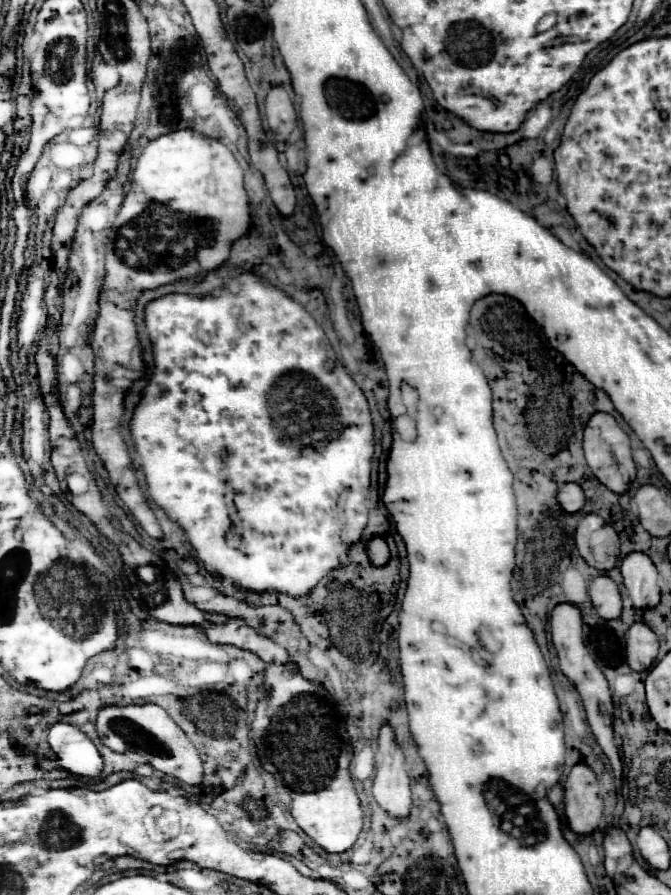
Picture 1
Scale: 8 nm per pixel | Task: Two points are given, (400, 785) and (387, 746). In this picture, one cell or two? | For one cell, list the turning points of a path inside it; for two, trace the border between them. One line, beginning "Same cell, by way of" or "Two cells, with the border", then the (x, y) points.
Same cell, by way of (401, 778)

